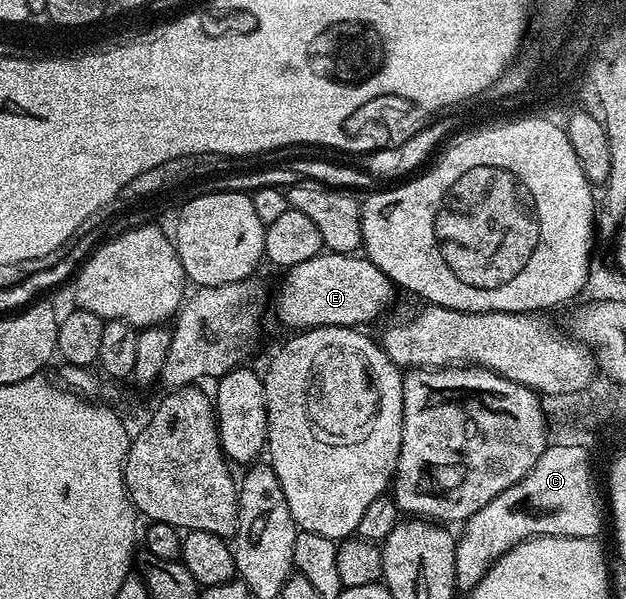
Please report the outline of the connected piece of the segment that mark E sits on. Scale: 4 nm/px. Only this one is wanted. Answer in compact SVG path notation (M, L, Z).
M321 253L317 257L309 257L309 261L301 261L301 265L293 265L282 272L283 280L279 283L279 292L274 292L273 307L275 315L287 327L295 327L296 332L306 331L312 327L353 327L366 328L366 323L379 319L395 303L397 288L391 278L370 259L359 253L336 255Z

